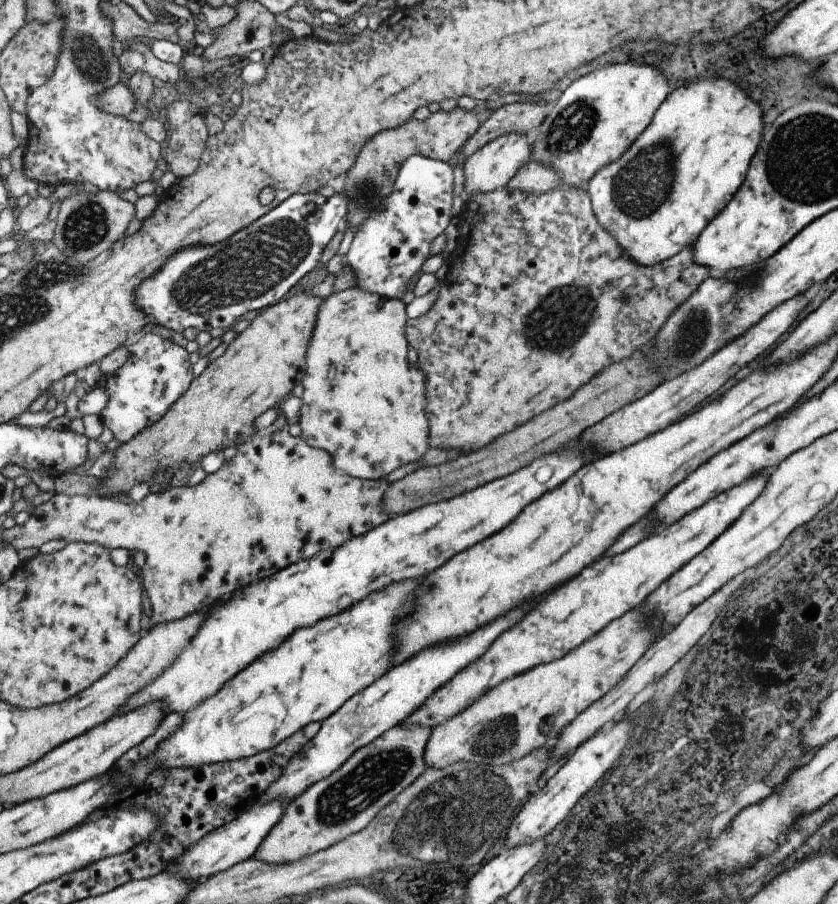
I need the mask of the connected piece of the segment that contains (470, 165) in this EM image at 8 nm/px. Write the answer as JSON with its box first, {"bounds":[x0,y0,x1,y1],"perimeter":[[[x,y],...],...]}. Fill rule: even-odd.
{"bounds":[461,133,532,202],"perimeter":[[[510,133],[495,138],[471,154],[463,166],[465,183],[461,197],[464,202],[476,193],[491,193],[506,186],[518,169],[532,158],[531,150],[526,135]]]}

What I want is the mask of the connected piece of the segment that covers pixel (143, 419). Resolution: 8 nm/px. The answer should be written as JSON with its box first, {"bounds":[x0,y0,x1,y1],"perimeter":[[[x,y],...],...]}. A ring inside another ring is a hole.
{"bounds":[99,333,194,443],"perimeter":[[[148,333],[127,349],[128,360],[114,375],[107,375],[102,381],[107,403],[99,414],[119,443],[127,443],[140,431],[160,420],[188,390],[194,378],[189,353],[170,339]]]}

